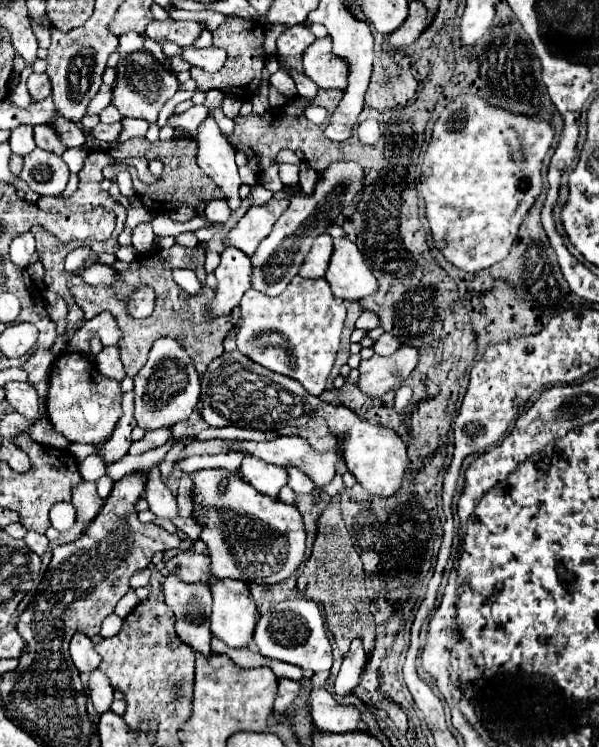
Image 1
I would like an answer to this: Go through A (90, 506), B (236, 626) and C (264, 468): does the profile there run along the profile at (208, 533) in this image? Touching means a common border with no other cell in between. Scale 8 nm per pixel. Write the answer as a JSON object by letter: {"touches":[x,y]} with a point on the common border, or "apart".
{"A":"apart","B":{"touches":[231,578]},"C":{"touches":[255,488]}}

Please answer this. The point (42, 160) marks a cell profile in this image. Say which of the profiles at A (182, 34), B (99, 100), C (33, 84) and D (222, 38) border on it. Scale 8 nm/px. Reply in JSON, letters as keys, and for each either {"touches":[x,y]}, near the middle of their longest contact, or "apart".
{"A":"apart","B":"apart","C":"apart","D":"apart"}

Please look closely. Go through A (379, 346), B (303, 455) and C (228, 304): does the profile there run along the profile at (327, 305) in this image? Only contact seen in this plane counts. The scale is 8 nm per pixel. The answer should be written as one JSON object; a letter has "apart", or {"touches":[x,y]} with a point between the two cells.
{"A":"apart","B":"apart","C":{"touches":[242,295]}}

